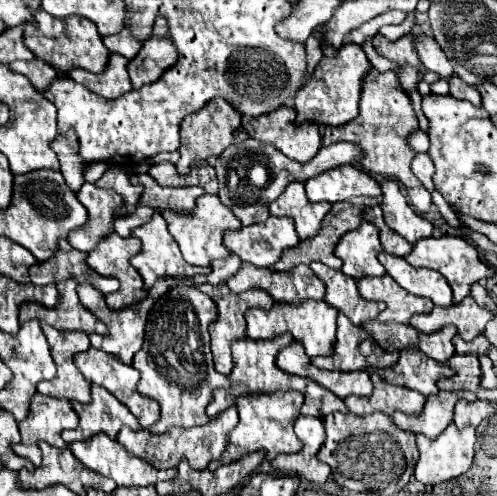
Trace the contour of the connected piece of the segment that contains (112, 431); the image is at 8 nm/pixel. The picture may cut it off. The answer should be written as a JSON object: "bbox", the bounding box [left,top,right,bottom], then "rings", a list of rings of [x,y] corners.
{"bbox":[62,388,140,444],"rings":[[[92,388],[92,402],[80,404],[72,402],[74,410],[80,416],[80,424],[76,430],[62,432],[62,438],[72,444],[76,440],[88,440],[94,434],[104,432],[110,438],[116,438],[122,426],[128,426],[132,430],[140,428],[138,418],[124,408],[120,400],[116,400],[110,392],[104,392],[104,388]]]}

